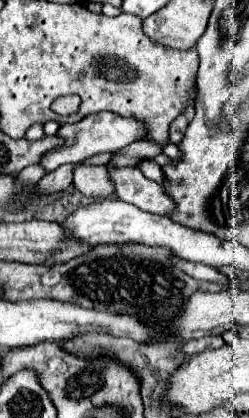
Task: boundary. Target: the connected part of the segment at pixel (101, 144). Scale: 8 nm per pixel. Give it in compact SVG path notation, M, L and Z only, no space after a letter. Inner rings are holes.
M97 112L97 114L83 118L77 124L65 124L63 128L59 128L57 136L63 136L63 140L67 140L67 144L63 144L63 148L53 148L53 152L47 152L47 156L43 156L39 166L43 166L45 172L53 172L61 164L79 164L91 156L115 152L115 150L143 138L143 134L145 134L143 124L133 118L121 118L113 112Z

